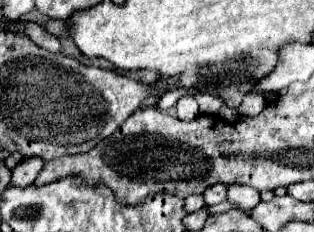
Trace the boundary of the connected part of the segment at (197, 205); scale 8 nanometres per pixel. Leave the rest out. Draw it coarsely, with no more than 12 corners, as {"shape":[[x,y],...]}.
{"shape":[[202,195],[184,199],[184,211],[194,213],[204,207]]}

